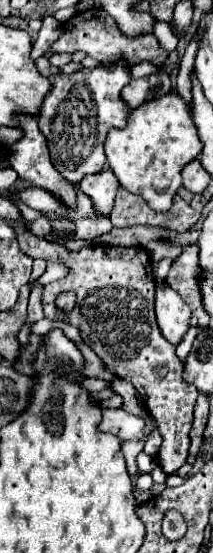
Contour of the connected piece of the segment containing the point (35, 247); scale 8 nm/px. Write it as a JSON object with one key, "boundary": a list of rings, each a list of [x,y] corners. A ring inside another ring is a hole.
{"boundary":[[[27,231],[19,233],[19,247],[23,253],[27,253],[31,257],[59,261],[69,267],[67,277],[45,285],[45,291],[43,291],[45,317],[53,319],[53,321],[73,323],[85,337],[85,343],[103,359],[107,369],[113,371],[119,379],[129,381],[137,389],[143,405],[157,419],[159,431],[163,435],[163,445],[159,449],[157,461],[167,475],[173,475],[187,461],[187,451],[189,451],[189,441],[191,441],[189,431],[191,431],[191,423],[193,423],[193,407],[195,407],[195,399],[197,399],[197,389],[195,389],[195,385],[187,385],[183,381],[183,363],[175,355],[175,347],[161,335],[161,331],[157,327],[155,311],[153,311],[155,277],[153,277],[149,253],[143,247],[105,247],[105,245],[85,247],[81,251],[71,253],[63,245],[49,243]],[[65,291],[75,291],[75,295],[77,295],[77,305],[71,313],[63,313],[63,311],[55,309],[55,297],[59,297],[59,293],[65,293]]]}

